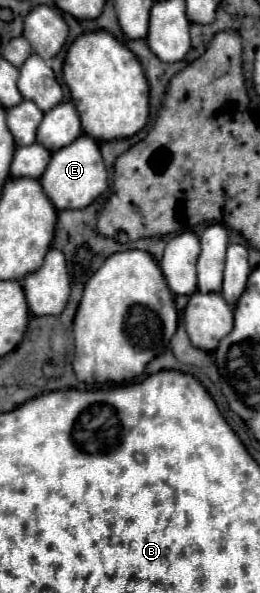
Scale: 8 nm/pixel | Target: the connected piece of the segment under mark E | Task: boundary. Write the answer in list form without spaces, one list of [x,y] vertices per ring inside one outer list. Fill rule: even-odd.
[[[89,135],[77,137],[69,147],[53,151],[49,167],[41,175],[41,187],[49,195],[51,203],[61,209],[83,209],[93,203],[107,189],[107,171],[99,153],[99,143],[89,139]]]

